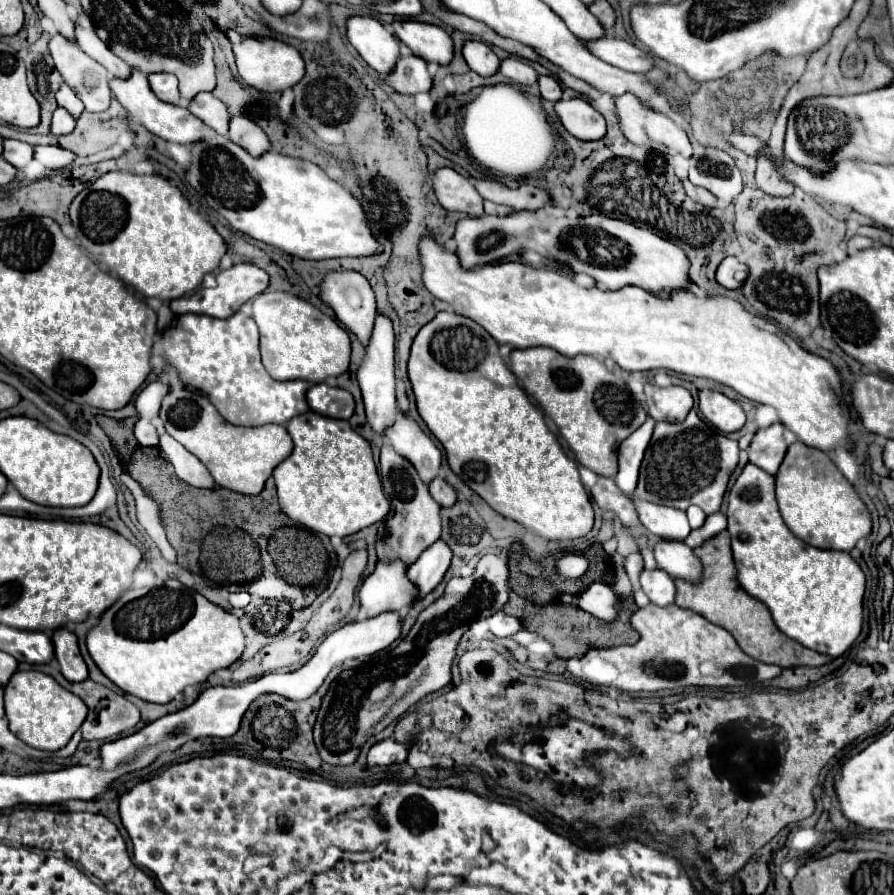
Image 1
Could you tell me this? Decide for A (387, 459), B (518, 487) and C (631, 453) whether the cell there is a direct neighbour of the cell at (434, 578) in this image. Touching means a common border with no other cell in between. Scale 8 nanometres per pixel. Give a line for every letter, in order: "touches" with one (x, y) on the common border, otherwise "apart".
A: touches (423, 552)
B: apart
C: apart

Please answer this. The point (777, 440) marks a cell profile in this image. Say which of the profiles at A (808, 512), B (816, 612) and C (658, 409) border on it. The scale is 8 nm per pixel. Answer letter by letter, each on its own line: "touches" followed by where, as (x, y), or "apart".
A: touches (782, 460)
B: touches (762, 468)
C: apart

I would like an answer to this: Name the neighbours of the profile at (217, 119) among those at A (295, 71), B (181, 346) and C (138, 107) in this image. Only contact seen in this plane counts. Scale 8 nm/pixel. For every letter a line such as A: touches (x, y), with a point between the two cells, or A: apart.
A: apart
B: apart
C: touches (197, 117)

